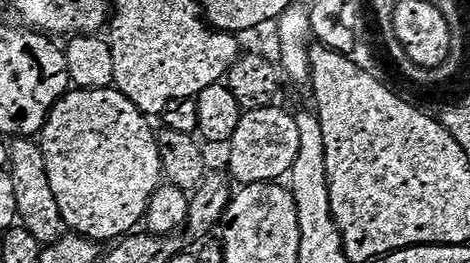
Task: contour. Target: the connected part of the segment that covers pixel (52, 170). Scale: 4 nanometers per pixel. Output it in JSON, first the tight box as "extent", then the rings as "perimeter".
{"extent":[41,89,164,241],"perimeter":[[[82,89],[68,90],[63,98],[55,102],[55,107],[47,114],[47,123],[41,132],[41,146],[43,148],[43,156],[47,162],[47,172],[49,173],[49,183],[53,185],[53,197],[57,201],[57,206],[61,209],[61,217],[64,224],[74,234],[83,236],[84,239],[92,241],[100,241],[99,239],[111,239],[110,241],[118,241],[134,232],[135,227],[144,222],[147,218],[147,206],[150,205],[151,198],[161,186],[161,180],[164,178],[163,161],[159,156],[159,141],[157,138],[156,128],[151,128],[148,116],[137,109],[137,105],[133,105],[133,101],[129,101],[118,89],[104,89],[101,91],[85,91]]]}

